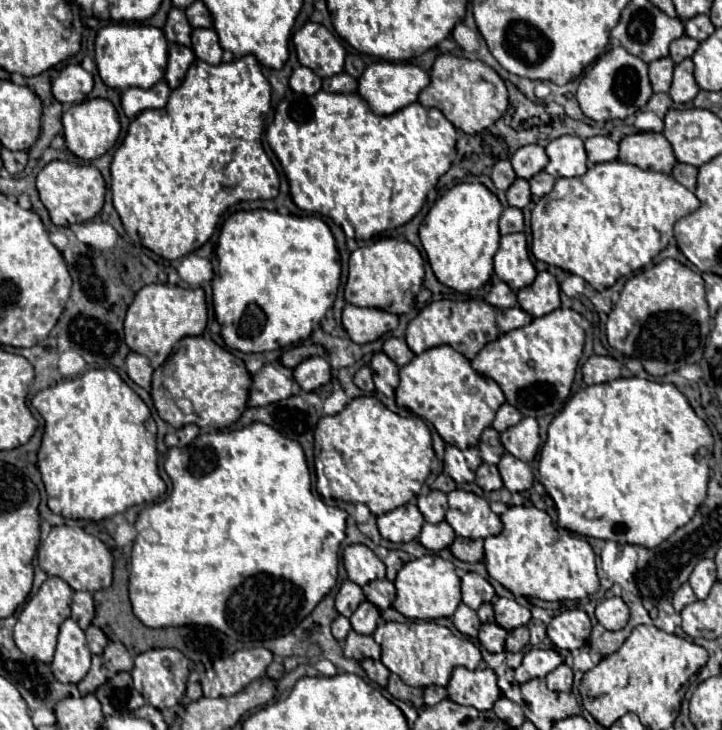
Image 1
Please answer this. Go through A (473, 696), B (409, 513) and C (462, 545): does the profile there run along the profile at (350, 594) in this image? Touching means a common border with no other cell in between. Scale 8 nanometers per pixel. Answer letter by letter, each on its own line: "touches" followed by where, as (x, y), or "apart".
A: apart
B: apart
C: apart

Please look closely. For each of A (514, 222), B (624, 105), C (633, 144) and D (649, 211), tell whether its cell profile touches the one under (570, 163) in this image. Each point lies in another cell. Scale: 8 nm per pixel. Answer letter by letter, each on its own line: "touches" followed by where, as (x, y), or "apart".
A: apart
B: apart
C: apart
D: touches (574, 176)

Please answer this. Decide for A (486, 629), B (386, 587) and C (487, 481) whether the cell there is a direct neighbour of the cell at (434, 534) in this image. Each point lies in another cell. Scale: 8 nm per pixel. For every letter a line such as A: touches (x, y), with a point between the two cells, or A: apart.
A: apart
B: apart
C: apart

